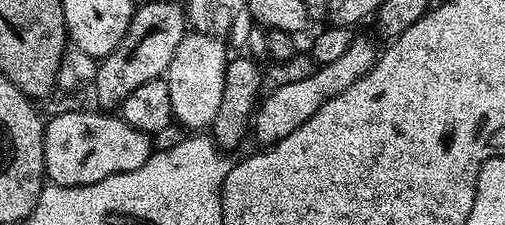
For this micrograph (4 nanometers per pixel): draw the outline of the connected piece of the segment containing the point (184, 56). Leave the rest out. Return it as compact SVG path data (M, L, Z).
M215 33L184 35L181 45L177 45L177 53L173 53L173 61L169 61L165 78L173 105L173 119L184 129L210 128L213 117L217 117L217 109L221 106L229 52L217 36L219 35Z

